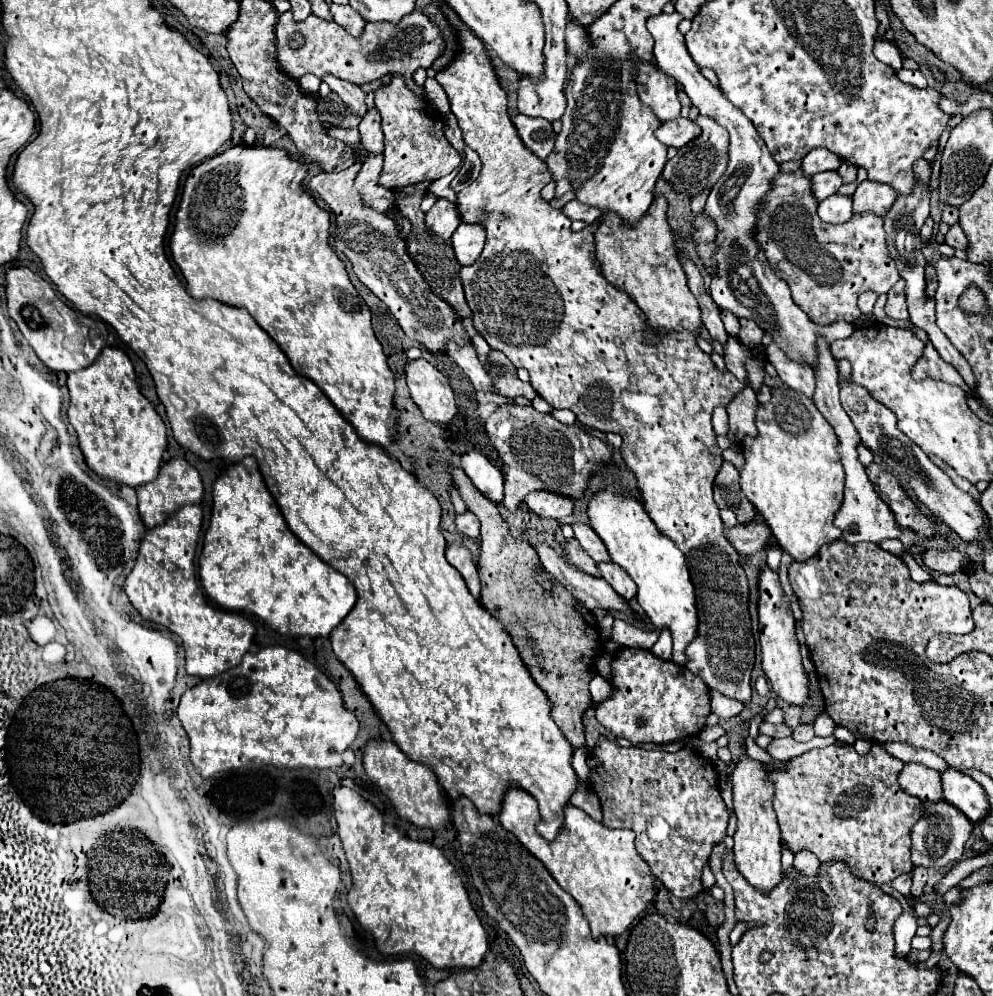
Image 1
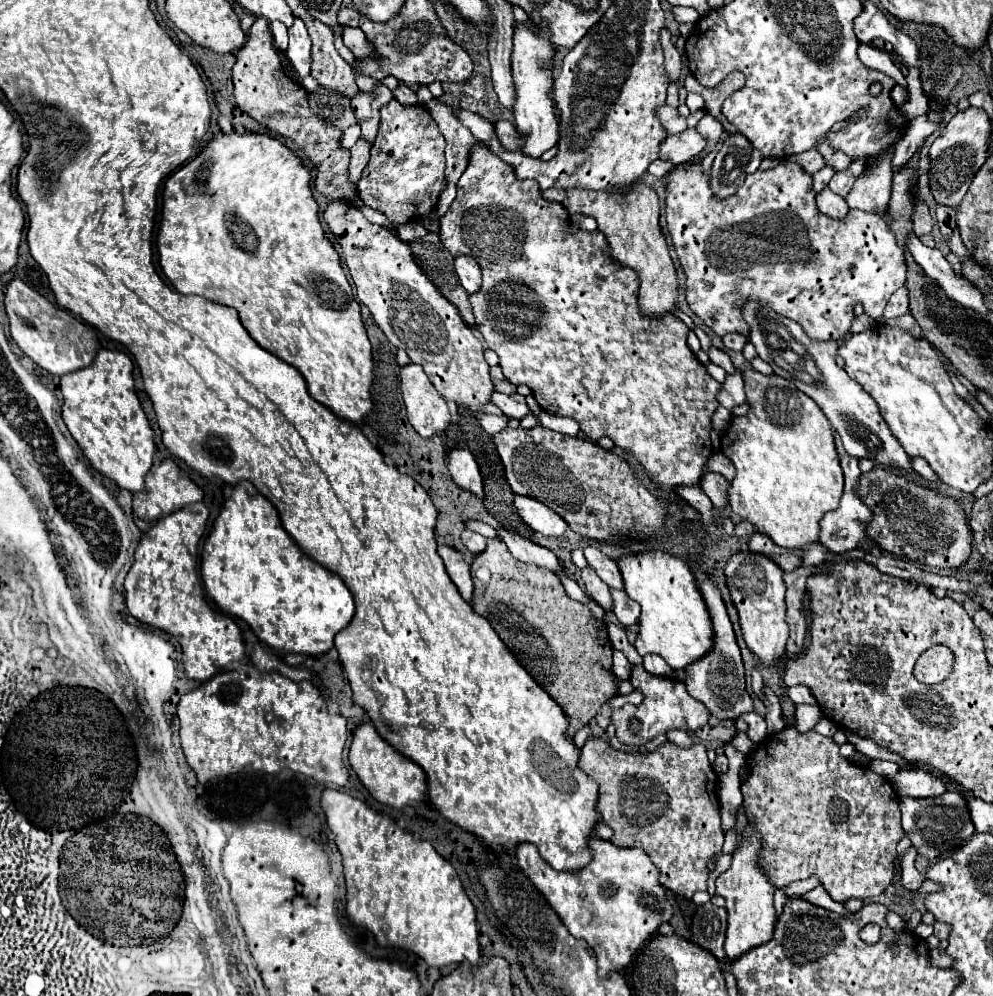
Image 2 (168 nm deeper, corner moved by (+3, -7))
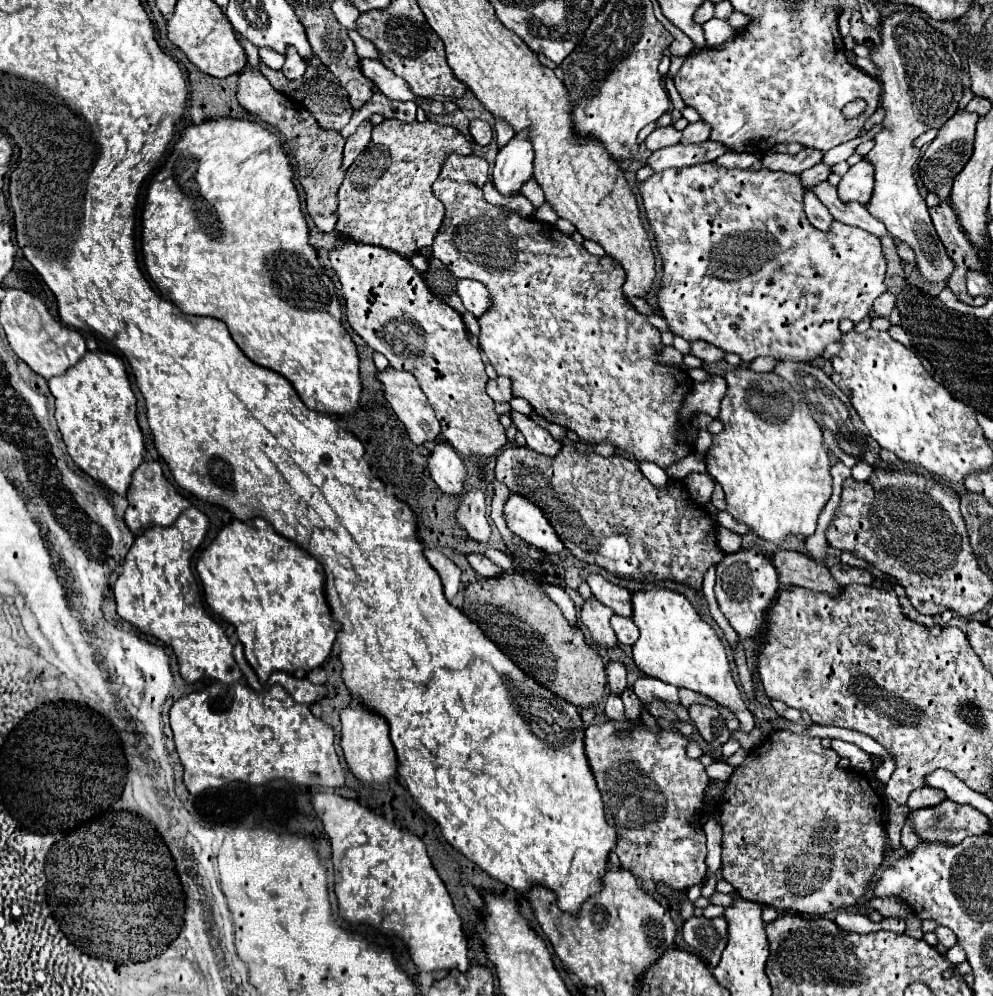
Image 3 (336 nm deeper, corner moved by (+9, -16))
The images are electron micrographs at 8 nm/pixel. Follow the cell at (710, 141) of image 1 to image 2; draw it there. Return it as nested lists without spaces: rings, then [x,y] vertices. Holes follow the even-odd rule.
[[[706,113],[706,115],[698,121],[696,129],[698,129],[700,135],[704,135],[706,141],[708,141],[706,149],[702,151],[702,155],[696,155],[696,157],[692,159],[692,161],[698,161],[698,163],[700,163],[708,153],[712,153],[712,151],[716,149],[716,145],[720,143],[720,137],[722,137],[722,133],[724,133],[724,127],[722,127],[722,123],[720,123],[716,117],[712,117],[710,113]]]

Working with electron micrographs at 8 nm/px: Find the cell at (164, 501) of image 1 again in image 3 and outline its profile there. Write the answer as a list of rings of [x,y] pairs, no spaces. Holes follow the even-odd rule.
[[[156,460],[142,462],[134,470],[126,498],[130,504],[128,504],[124,520],[126,520],[126,526],[130,528],[130,532],[134,536],[140,536],[150,526],[172,526],[176,522],[176,518],[180,516],[180,512],[190,508],[190,502],[184,496],[180,496],[176,492],[176,488],[164,478],[162,466]]]

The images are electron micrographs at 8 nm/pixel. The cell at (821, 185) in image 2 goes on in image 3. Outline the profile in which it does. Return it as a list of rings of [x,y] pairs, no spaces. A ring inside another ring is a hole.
[[[818,162],[816,166],[812,166],[812,168],[808,168],[808,170],[804,170],[804,172],[800,174],[804,188],[810,188],[812,184],[824,182],[828,176],[830,176],[830,166],[824,164],[824,162]]]

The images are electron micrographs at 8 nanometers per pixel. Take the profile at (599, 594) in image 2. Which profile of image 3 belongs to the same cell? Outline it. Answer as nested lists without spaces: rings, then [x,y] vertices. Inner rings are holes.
[[[590,598],[580,608],[580,624],[588,630],[594,646],[600,646],[600,648],[616,648],[618,646],[614,630],[610,628],[612,614],[614,612],[610,608],[604,608],[604,604],[600,604],[596,598]]]

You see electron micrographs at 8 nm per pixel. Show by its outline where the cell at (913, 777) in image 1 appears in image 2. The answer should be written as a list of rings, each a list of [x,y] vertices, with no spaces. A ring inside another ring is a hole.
[[[910,769],[910,771],[898,771],[892,779],[892,787],[900,797],[938,797],[946,793],[946,785],[940,777],[934,777],[922,769]]]

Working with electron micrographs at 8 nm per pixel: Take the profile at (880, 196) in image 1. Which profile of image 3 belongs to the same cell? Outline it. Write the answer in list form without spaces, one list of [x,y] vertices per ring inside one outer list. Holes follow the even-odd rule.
[[[862,160],[850,166],[850,170],[842,176],[838,184],[838,196],[844,202],[866,204],[868,196],[872,196],[872,184],[872,166],[866,160]]]

